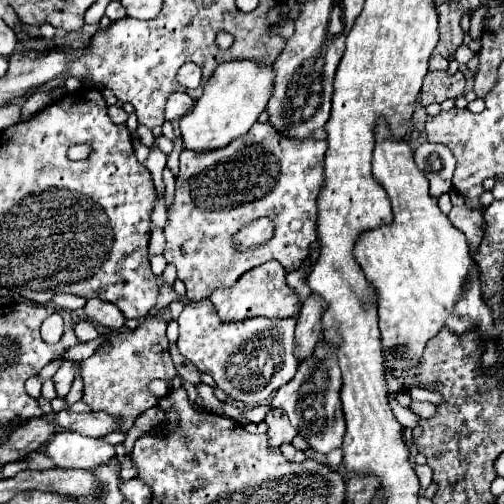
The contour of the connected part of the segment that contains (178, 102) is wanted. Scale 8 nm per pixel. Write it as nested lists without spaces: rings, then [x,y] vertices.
[[[181,92],[171,94],[171,98],[167,102],[167,110],[165,110],[165,120],[175,120],[175,118],[185,116],[193,104],[195,104],[195,100],[191,100],[187,94],[181,94]]]

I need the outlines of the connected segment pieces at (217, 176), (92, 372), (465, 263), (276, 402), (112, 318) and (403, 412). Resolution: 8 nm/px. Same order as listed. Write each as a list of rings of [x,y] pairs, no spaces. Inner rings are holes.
[[[261,122],[253,124],[253,128],[251,128],[245,136],[235,138],[229,146],[225,146],[225,148],[221,148],[221,150],[203,152],[203,154],[195,154],[195,152],[189,152],[189,150],[183,150],[183,152],[181,152],[181,170],[179,170],[179,176],[177,176],[177,188],[175,188],[173,202],[169,204],[169,212],[167,212],[167,218],[169,218],[169,220],[167,220],[167,226],[165,226],[165,230],[163,230],[163,232],[165,232],[165,242],[167,242],[167,244],[165,244],[165,250],[163,250],[163,256],[165,256],[167,262],[175,264],[175,268],[177,268],[177,278],[187,286],[187,294],[185,294],[185,296],[187,296],[189,300],[191,300],[191,298],[205,300],[205,298],[209,298],[211,292],[215,292],[217,288],[229,288],[229,286],[233,286],[233,284],[241,278],[241,274],[245,274],[247,270],[251,270],[251,268],[255,268],[255,266],[259,266],[259,264],[265,264],[265,262],[269,262],[269,260],[281,262],[287,272],[297,270],[297,268],[305,262],[305,258],[309,256],[311,244],[317,240],[317,234],[315,234],[317,196],[319,196],[319,190],[323,188],[323,154],[325,154],[325,152],[327,152],[327,140],[283,138],[269,122],[265,122],[265,124],[261,124]],[[261,216],[267,216],[267,218],[271,218],[271,220],[275,222],[275,236],[273,236],[273,240],[269,240],[267,244],[255,248],[253,252],[249,250],[247,254],[245,254],[245,252],[241,252],[241,254],[235,252],[233,246],[231,246],[231,240],[233,240],[235,232],[239,232],[239,228],[245,226],[247,222],[257,220],[257,218],[261,218]]]
[[[147,316],[133,332],[115,334],[107,332],[101,336],[101,350],[91,358],[81,362],[81,374],[85,382],[83,402],[91,406],[93,412],[105,410],[109,414],[121,416],[121,432],[127,432],[135,418],[155,406],[159,396],[149,392],[149,382],[155,378],[175,378],[177,370],[169,356],[169,340],[165,336],[167,322],[159,316]]]
[[[383,118],[375,124],[373,176],[389,194],[393,220],[391,224],[363,232],[355,240],[353,254],[377,292],[379,308],[383,308],[391,320],[399,322],[403,316],[407,318],[407,332],[403,328],[399,338],[411,338],[403,348],[419,348],[421,354],[427,340],[443,326],[451,328],[457,336],[467,330],[475,330],[481,336],[493,332],[491,308],[481,296],[479,274],[469,254],[465,234],[449,222],[439,210],[437,200],[429,196],[429,182],[417,168],[411,146],[405,140],[395,140]]]
[[[319,340],[319,346],[315,346],[315,354],[311,354],[307,362],[299,364],[293,380],[277,390],[269,406],[277,406],[289,416],[291,426],[295,426],[299,434],[307,438],[311,450],[327,454],[343,444],[345,434],[343,406],[339,406],[339,386],[341,374],[339,364],[335,362],[335,346],[327,346],[327,342]]]
[[[91,298],[85,306],[85,314],[91,322],[101,324],[109,330],[119,330],[119,328],[123,328],[123,322],[125,322],[123,312],[117,306],[113,306],[111,302],[103,302],[101,298]]]
[[[388,390],[387,396],[389,404],[391,404],[391,408],[393,408],[393,414],[395,414],[395,418],[397,418],[397,422],[401,422],[403,428],[415,428],[419,418],[417,418],[409,408],[403,408],[403,406],[392,396],[392,391]]]

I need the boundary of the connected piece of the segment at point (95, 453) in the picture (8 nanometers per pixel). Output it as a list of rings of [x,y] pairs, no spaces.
[[[57,432],[43,450],[57,468],[93,468],[115,458],[115,446],[103,438],[87,438],[75,432]]]

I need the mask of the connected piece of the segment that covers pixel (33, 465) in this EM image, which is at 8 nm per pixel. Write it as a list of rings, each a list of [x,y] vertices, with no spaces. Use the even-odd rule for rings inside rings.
[[[31,452],[29,458],[27,458],[27,464],[29,464],[31,470],[49,470],[49,468],[53,468],[51,460],[43,452]]]

